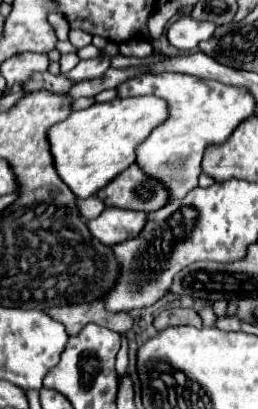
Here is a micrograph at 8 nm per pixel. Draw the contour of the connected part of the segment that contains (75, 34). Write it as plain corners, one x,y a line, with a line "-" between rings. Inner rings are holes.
71,29
69,31
69,41
71,41
73,47
79,49
79,47
85,47
85,45
91,43
91,35
85,33
85,31
81,31
81,29

